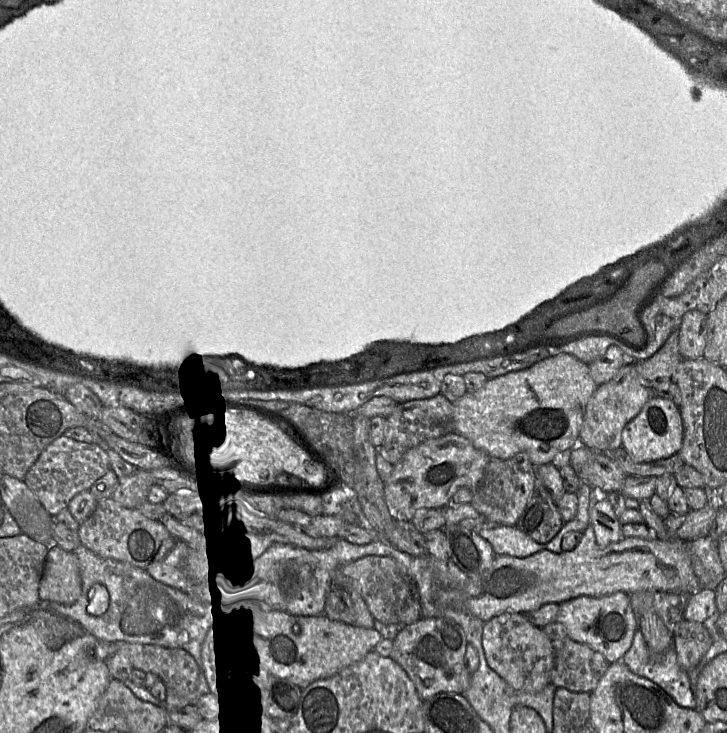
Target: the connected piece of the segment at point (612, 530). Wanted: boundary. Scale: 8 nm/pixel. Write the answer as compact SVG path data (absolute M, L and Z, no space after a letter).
M606 496L598 500L590 511L590 524L595 533L595 540L600 547L606 547L623 538L622 524Z

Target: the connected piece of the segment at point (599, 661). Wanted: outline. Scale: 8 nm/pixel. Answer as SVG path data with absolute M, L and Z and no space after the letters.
M557 621L544 626L542 629L554 649L551 684L556 688L565 688L571 692L591 693L610 666L605 657L588 645L572 640L567 635L564 626Z

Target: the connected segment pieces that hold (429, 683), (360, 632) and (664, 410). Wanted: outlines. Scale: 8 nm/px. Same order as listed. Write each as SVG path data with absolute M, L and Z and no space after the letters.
M422 617L403 626L393 641L390 658L404 669L423 701L439 693L463 695L470 686L472 676L466 667L467 644L463 628L452 619Z
M271 609L251 626L251 630L260 659L270 675L287 680L301 689L359 662L382 640L374 628L333 621L324 614L294 616Z
M653 397L623 429L622 449L637 463L649 463L680 452L683 444L683 422L680 409L671 400Z

